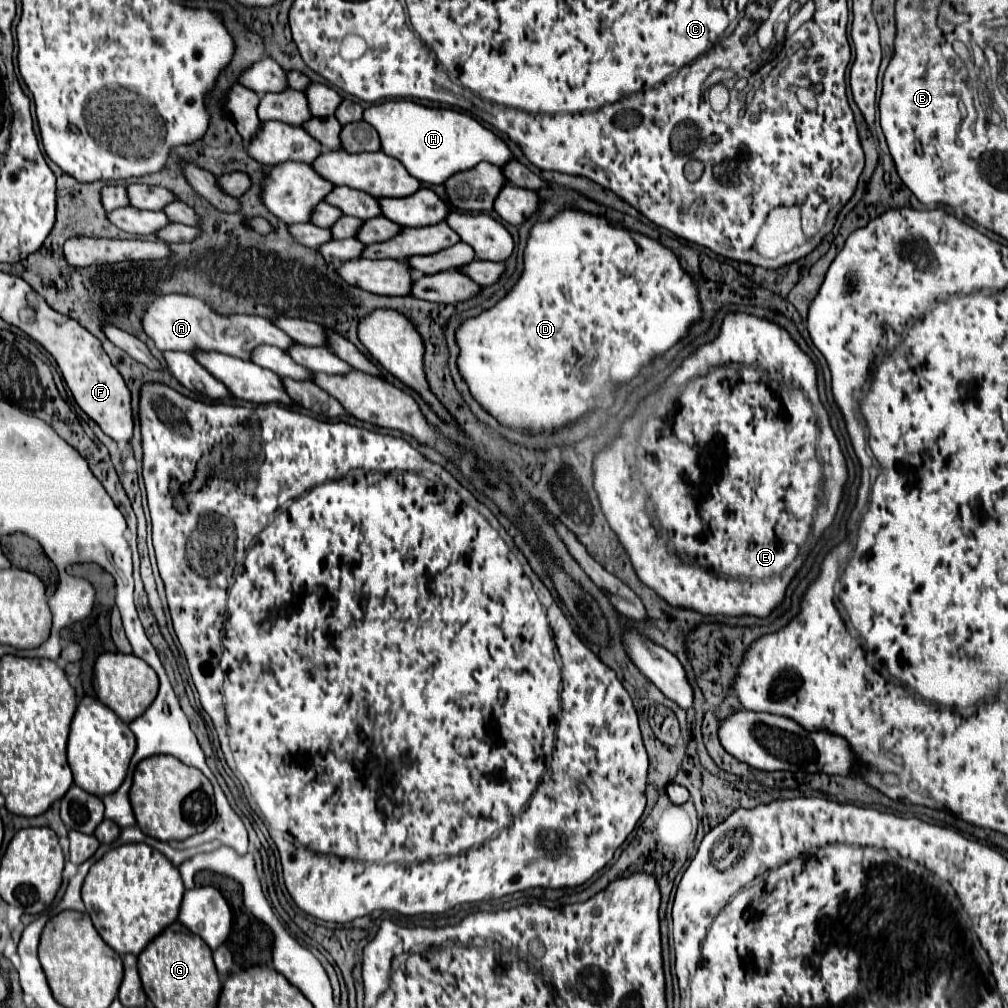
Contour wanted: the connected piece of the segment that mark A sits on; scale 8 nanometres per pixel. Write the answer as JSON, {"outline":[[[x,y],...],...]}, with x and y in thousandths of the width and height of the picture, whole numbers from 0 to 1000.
{"outline":[[[166,293],[158,295],[154,303],[146,305],[142,313],[144,330],[154,338],[156,346],[160,348],[182,348],[182,350],[195,350],[195,348],[215,348],[223,352],[237,354],[241,358],[249,358],[249,348],[257,342],[273,342],[281,348],[287,348],[293,338],[279,328],[275,322],[261,314],[237,314],[237,313],[215,313],[207,303],[193,295],[180,295],[180,293]]]}

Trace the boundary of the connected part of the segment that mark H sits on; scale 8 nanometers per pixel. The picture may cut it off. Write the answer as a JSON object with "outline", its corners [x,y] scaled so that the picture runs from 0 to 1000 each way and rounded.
{"outline":[[[384,100],[362,108],[360,118],[374,128],[378,150],[396,158],[412,178],[424,184],[438,184],[447,174],[469,168],[477,160],[499,166],[511,158],[497,136],[467,114],[448,107],[422,106],[412,100]]]}

